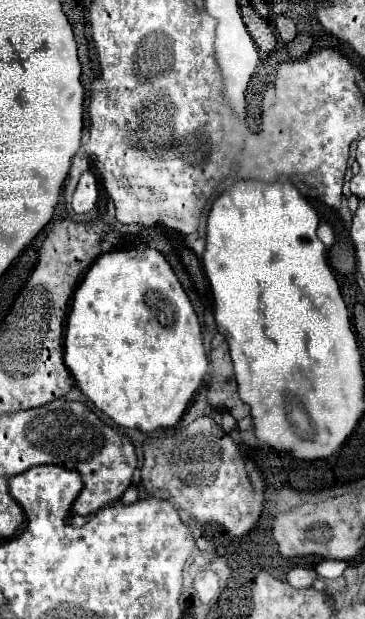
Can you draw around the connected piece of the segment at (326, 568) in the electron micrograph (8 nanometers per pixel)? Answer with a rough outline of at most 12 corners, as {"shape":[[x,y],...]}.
{"shape":[[320,560],[320,578],[338,578],[348,566],[338,560]]}

